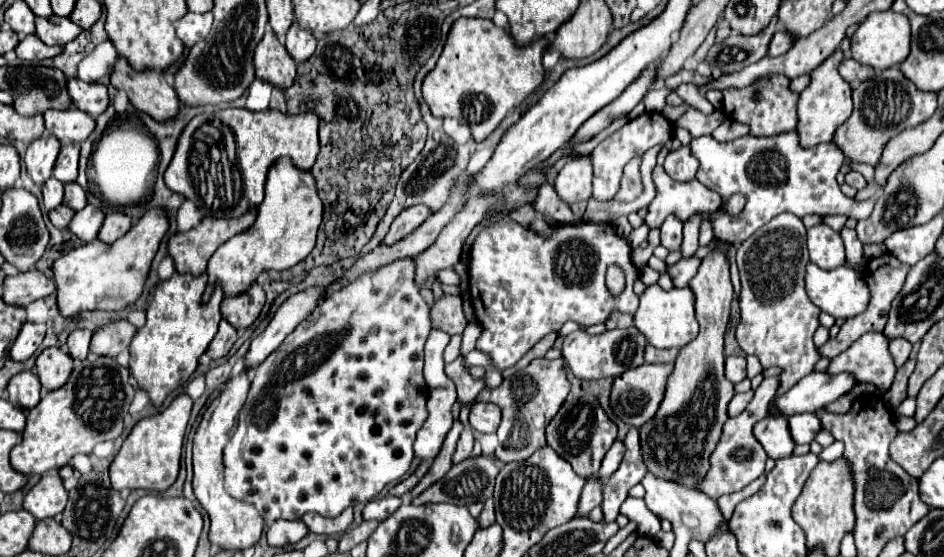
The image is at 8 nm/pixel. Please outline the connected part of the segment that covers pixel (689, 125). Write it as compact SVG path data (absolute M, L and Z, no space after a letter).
M691 107L676 121L675 126L686 128L694 138L698 138L698 136L704 136L704 134L712 134L712 130L714 130L724 118L726 118L726 116L724 116L720 110L714 110L714 114L706 116L706 114L702 114L700 110Z

